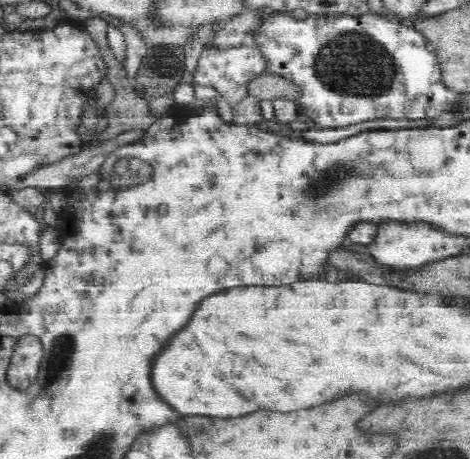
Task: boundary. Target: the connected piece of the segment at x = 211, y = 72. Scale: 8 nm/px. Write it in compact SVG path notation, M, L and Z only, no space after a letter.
M249 41L237 47L231 46L225 49L211 45L211 42L208 42L204 50L201 51L197 69L193 76L196 83L204 87L216 88L225 100L233 104L247 95L247 91L245 91L247 81L264 73L267 74L265 59L261 57L261 51Z

